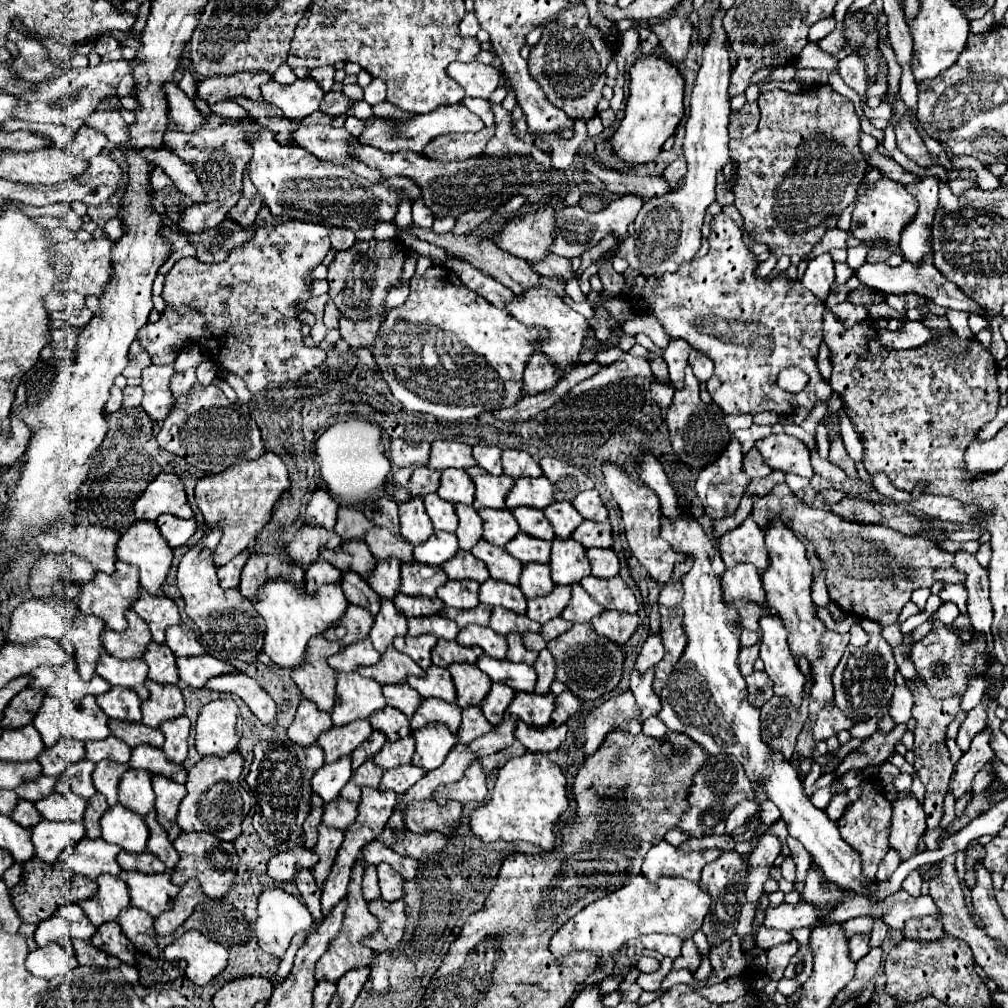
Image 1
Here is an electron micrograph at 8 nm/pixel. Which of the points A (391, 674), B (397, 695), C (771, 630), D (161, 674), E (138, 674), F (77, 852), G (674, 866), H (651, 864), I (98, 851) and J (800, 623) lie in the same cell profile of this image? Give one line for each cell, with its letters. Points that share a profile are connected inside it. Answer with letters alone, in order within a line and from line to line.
A
B
C
D
E
F I
G H
J

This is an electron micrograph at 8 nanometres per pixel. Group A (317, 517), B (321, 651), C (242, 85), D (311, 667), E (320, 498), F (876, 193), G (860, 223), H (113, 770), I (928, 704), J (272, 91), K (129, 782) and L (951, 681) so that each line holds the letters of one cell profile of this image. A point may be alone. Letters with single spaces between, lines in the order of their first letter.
A E
B D
C
F G
H
I
J
K
L

